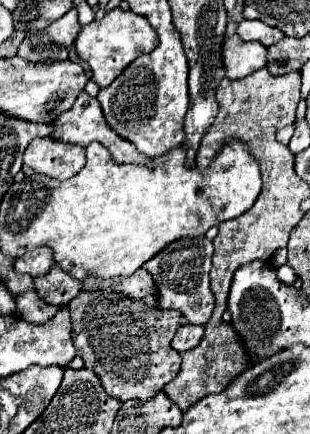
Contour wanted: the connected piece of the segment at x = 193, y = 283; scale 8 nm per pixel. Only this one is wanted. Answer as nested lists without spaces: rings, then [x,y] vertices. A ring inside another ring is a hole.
[[[199,235],[195,239],[179,239],[167,245],[159,255],[151,257],[143,269],[151,271],[151,277],[157,287],[157,303],[163,309],[177,309],[193,325],[203,325],[211,317],[215,297],[209,289],[209,271],[211,271],[213,243]]]

